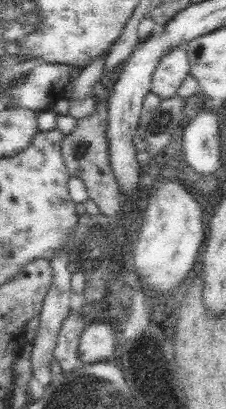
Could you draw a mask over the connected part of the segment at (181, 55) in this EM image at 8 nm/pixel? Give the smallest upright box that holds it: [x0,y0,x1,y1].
[151,44,190,99]

